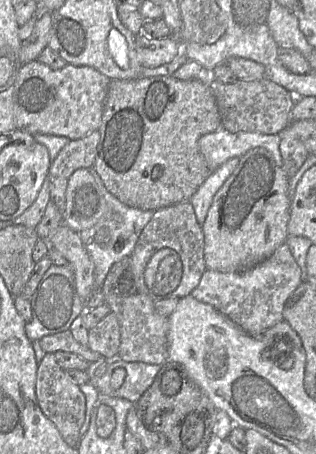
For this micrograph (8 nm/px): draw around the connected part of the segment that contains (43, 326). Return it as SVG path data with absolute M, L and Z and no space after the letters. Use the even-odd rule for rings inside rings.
M68 264L50 266L30 298L30 303L33 317L25 324L25 333L31 341L38 341L45 336L69 330L76 317L85 312L85 301L77 293L74 272Z

